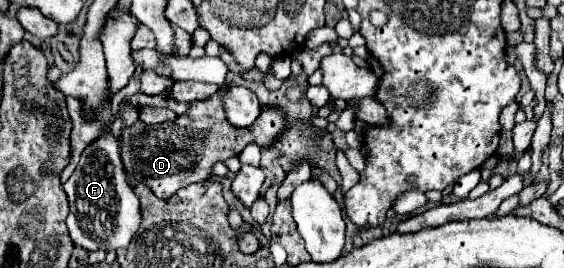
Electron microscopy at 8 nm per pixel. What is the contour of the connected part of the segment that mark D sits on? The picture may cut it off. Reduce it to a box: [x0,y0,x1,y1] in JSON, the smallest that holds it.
[117,88,285,198]

